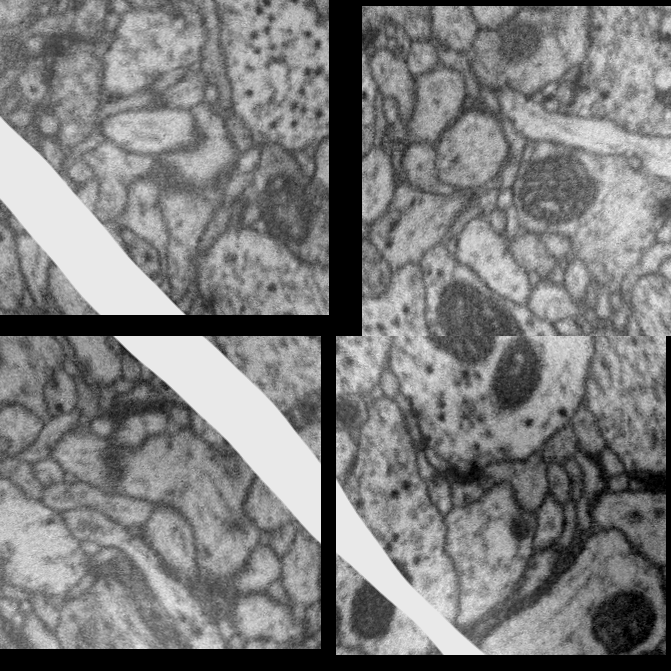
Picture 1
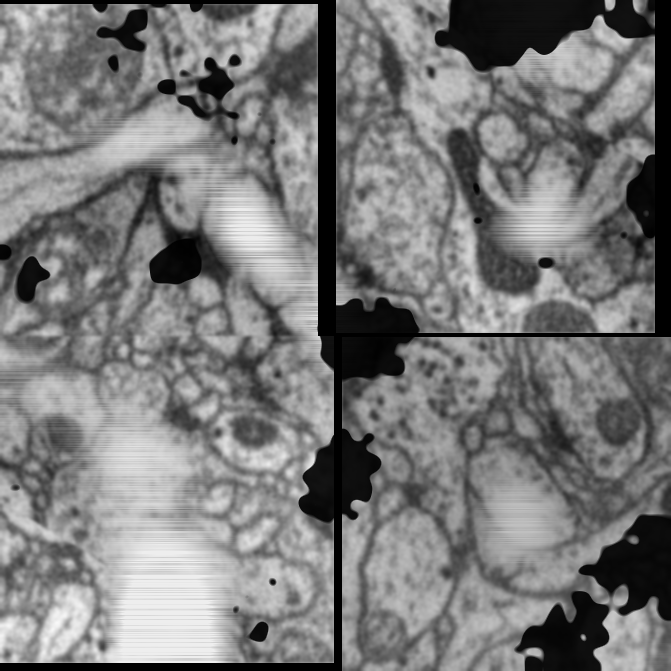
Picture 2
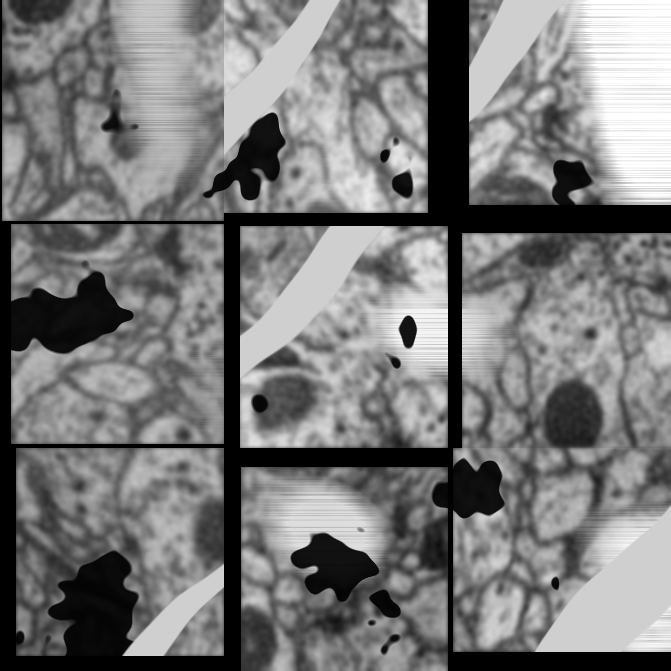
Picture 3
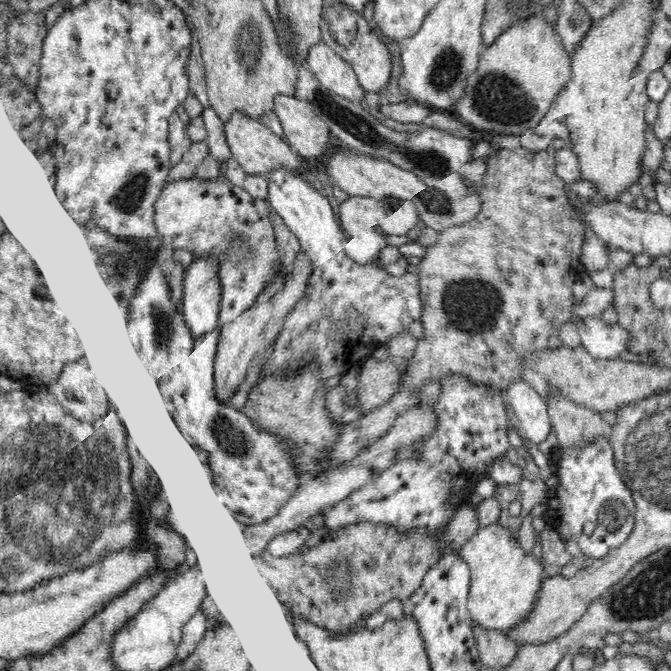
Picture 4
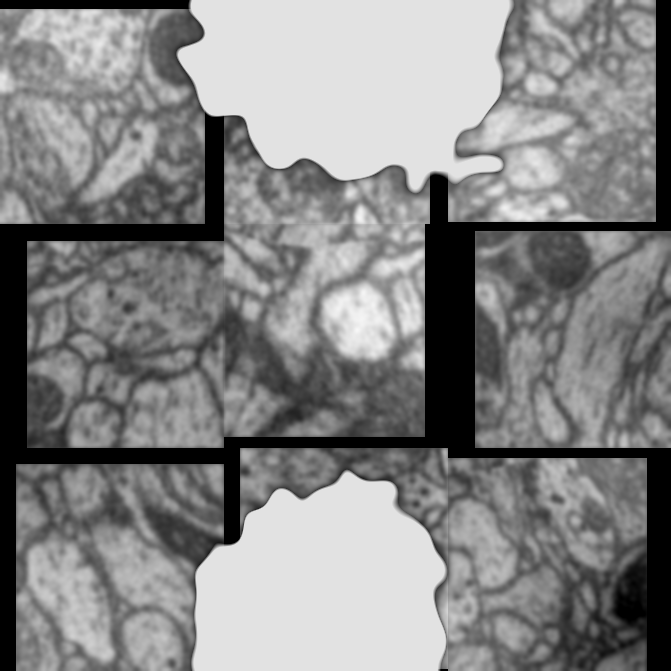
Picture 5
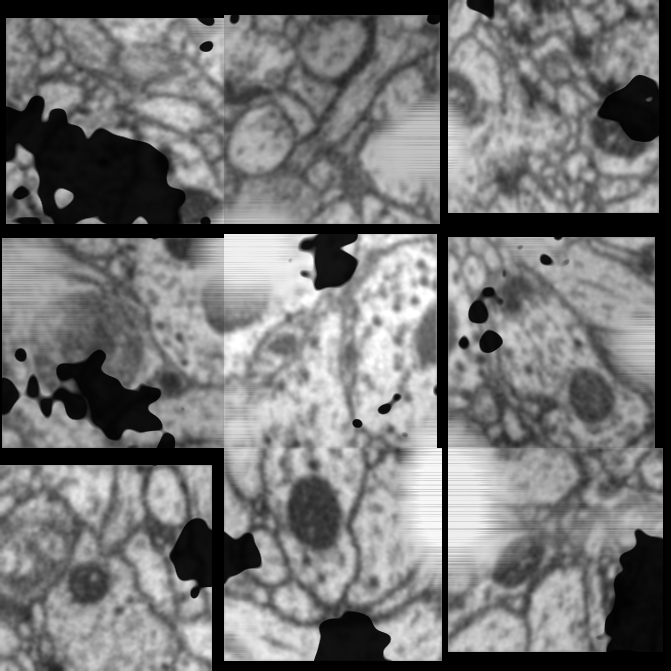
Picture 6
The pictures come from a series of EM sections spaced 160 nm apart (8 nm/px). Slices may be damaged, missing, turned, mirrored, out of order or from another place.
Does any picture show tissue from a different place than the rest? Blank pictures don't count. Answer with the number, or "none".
none

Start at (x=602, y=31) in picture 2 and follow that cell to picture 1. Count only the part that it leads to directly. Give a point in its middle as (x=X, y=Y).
(x=452, y=24)

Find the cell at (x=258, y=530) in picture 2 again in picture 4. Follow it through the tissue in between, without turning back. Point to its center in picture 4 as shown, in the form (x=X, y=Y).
(x=600, y=340)

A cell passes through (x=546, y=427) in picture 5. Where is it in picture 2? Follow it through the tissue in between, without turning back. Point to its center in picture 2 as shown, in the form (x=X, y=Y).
(x=252, y=439)

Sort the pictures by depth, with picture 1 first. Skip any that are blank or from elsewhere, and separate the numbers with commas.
1, 3, 6, 2, 4, 5

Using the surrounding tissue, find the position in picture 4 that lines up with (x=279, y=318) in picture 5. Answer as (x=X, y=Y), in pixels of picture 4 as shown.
(x=42, y=666)

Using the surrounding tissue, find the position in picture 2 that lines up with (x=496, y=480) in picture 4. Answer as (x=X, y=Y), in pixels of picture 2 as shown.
(x=482, y=397)

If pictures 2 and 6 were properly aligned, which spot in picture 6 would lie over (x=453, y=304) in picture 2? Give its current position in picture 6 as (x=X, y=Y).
(x=136, y=266)

